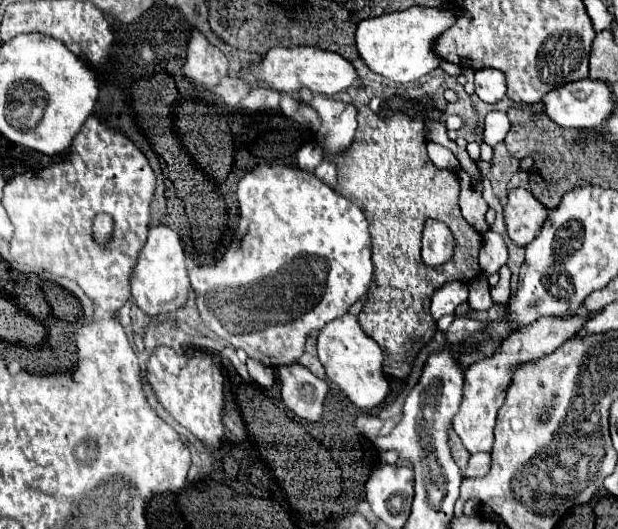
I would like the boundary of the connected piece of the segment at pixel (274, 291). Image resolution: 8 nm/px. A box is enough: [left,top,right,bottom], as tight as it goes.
[187,164,373,367]

